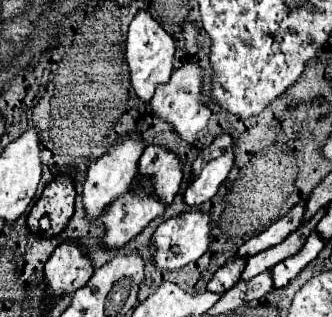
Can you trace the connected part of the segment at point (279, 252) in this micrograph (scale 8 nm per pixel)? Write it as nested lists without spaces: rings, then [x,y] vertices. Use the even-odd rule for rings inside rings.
[[[302,226],[300,230],[292,232],[290,238],[286,238],[286,242],[280,242],[280,244],[268,248],[268,250],[262,250],[260,254],[248,258],[246,260],[246,268],[242,272],[242,278],[248,282],[256,274],[262,274],[264,270],[270,270],[272,266],[276,266],[284,258],[290,258],[292,254],[296,254],[300,250],[300,246],[304,246],[308,234],[310,234],[310,230],[306,226]]]

